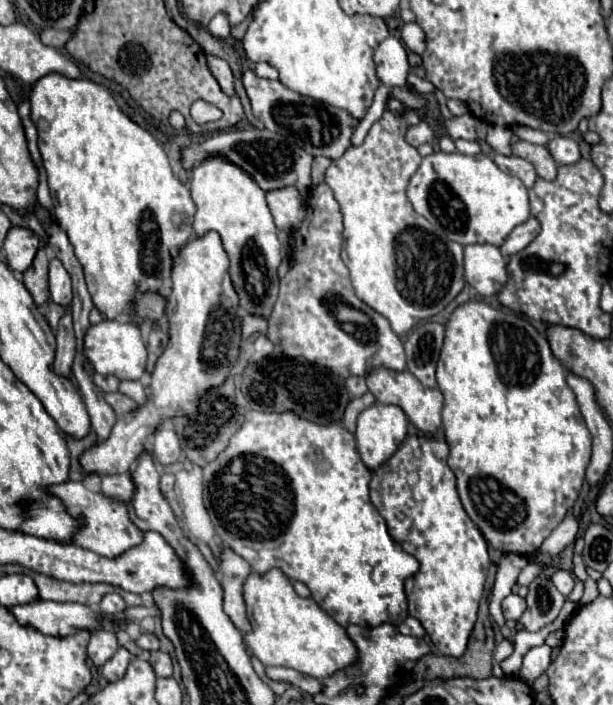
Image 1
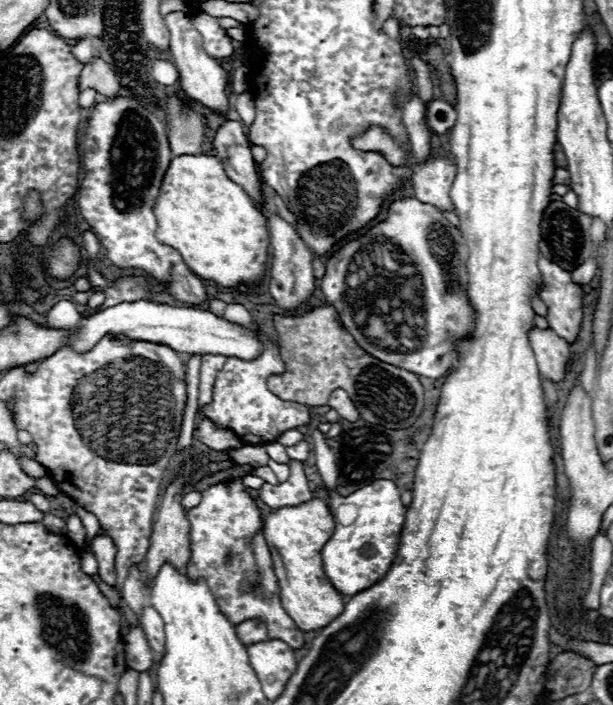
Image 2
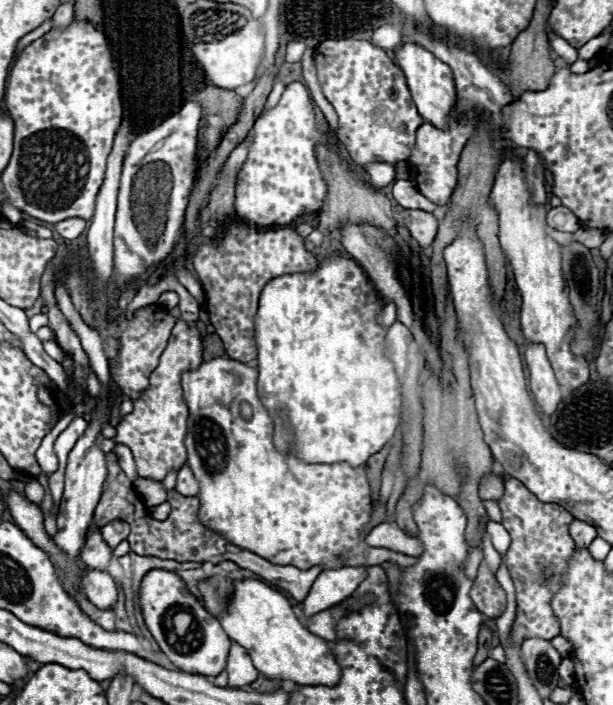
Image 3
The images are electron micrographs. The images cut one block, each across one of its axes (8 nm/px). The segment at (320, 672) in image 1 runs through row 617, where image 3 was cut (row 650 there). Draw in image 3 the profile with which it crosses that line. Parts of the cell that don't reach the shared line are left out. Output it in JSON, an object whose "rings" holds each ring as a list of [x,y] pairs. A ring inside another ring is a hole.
{"rings":[[[234,580],[234,592],[220,624],[236,644],[248,650],[254,666],[266,678],[282,678],[306,686],[334,686],[340,678],[340,666],[336,664],[328,642],[308,632],[294,616],[288,598],[262,580]]]}

